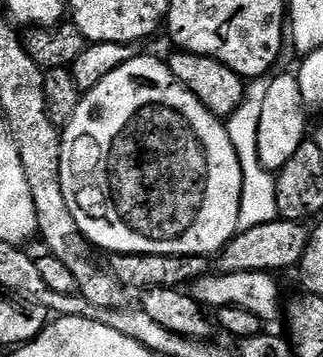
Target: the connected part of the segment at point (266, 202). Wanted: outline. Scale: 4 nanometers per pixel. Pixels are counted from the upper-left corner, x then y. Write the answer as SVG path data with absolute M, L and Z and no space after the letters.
M249 80L244 91L244 102L226 121L230 143L234 143L234 151L242 167L242 199L238 207L238 230L241 233L250 231L250 227L262 227L277 220L276 179L266 167L262 167L262 159L258 159L258 119L262 119L262 103L266 99L266 91L270 91L270 80Z

